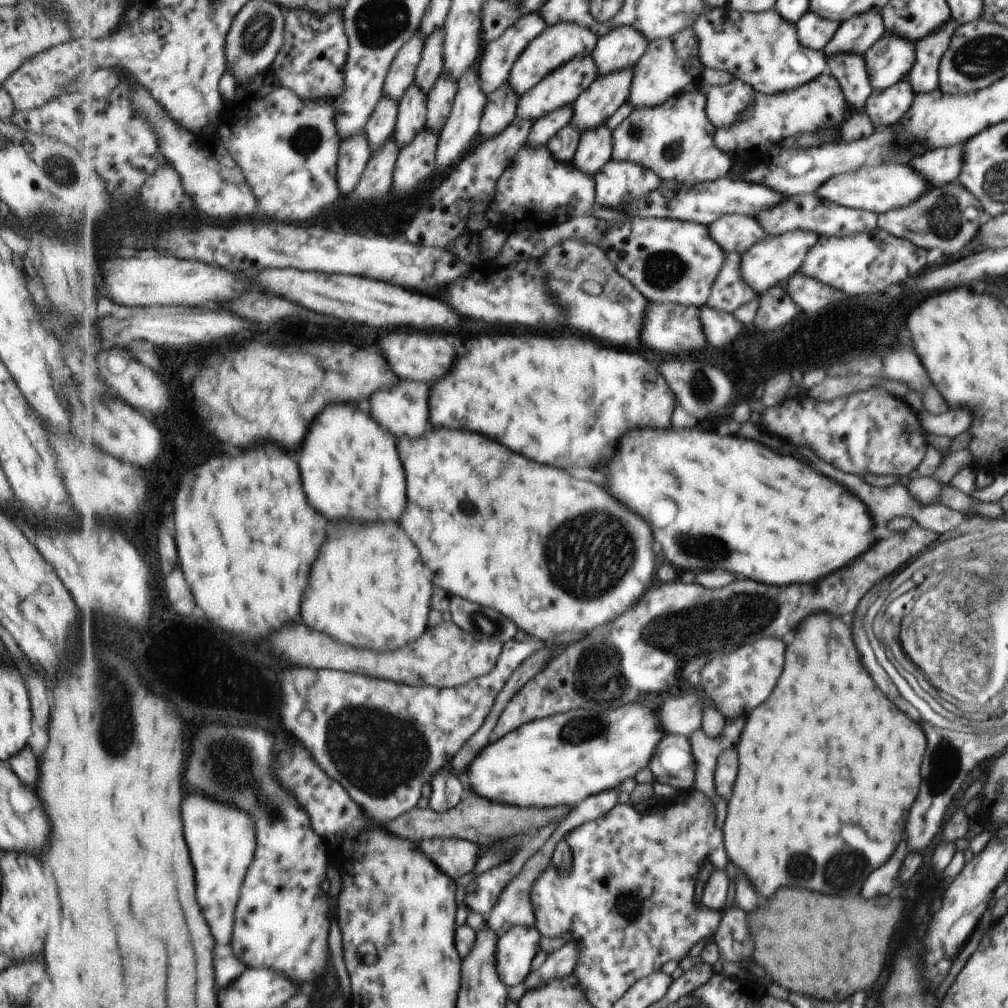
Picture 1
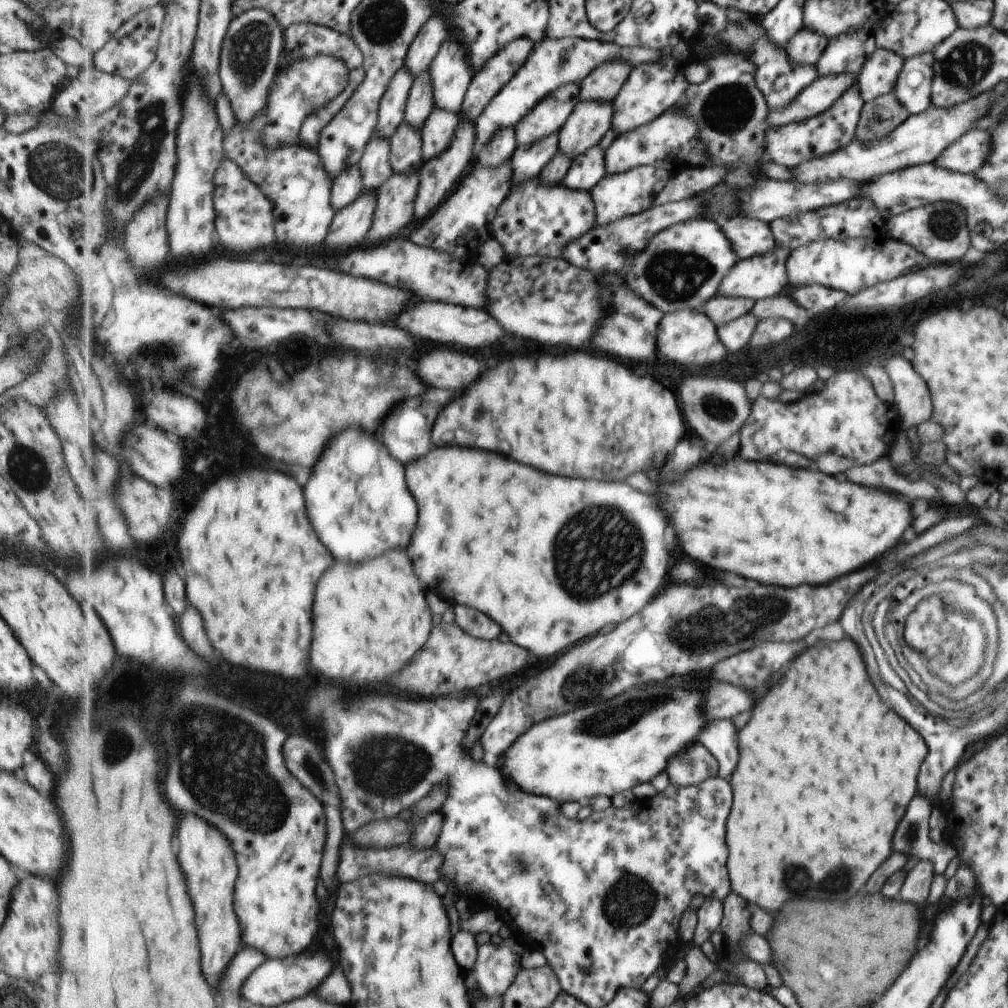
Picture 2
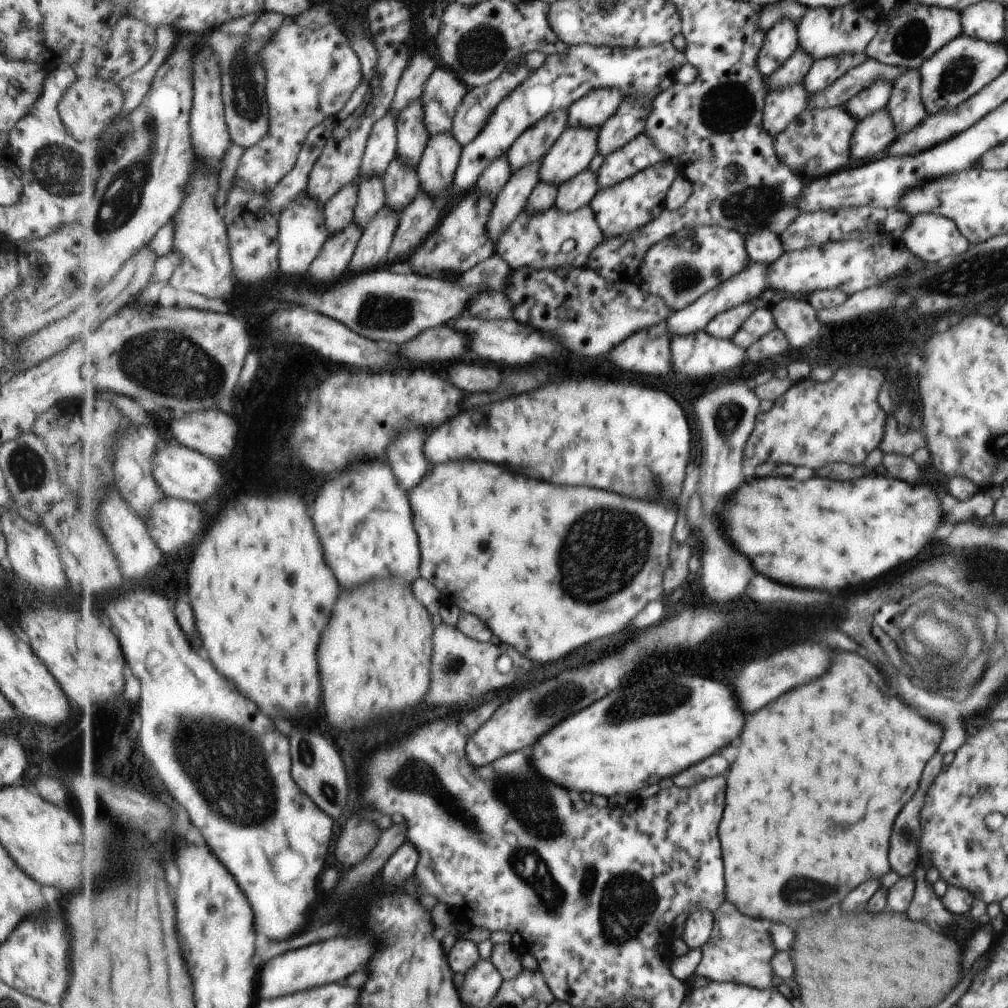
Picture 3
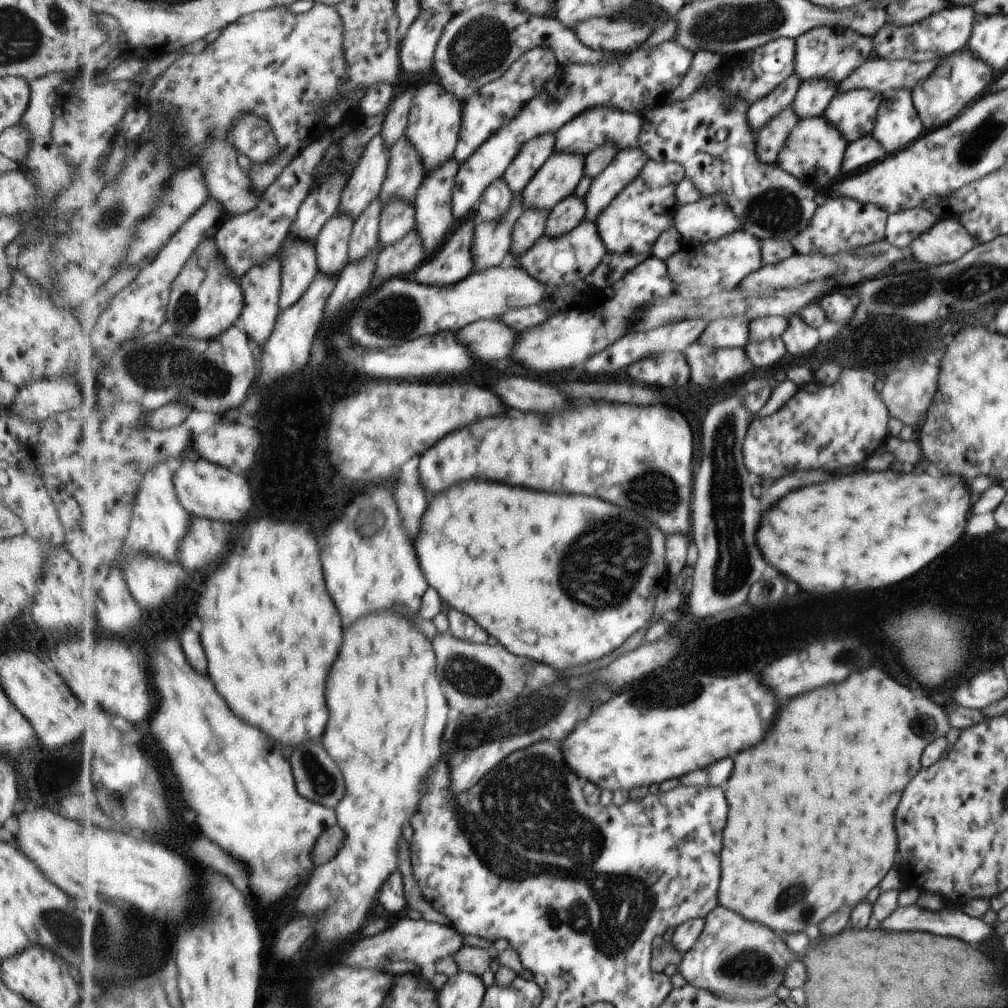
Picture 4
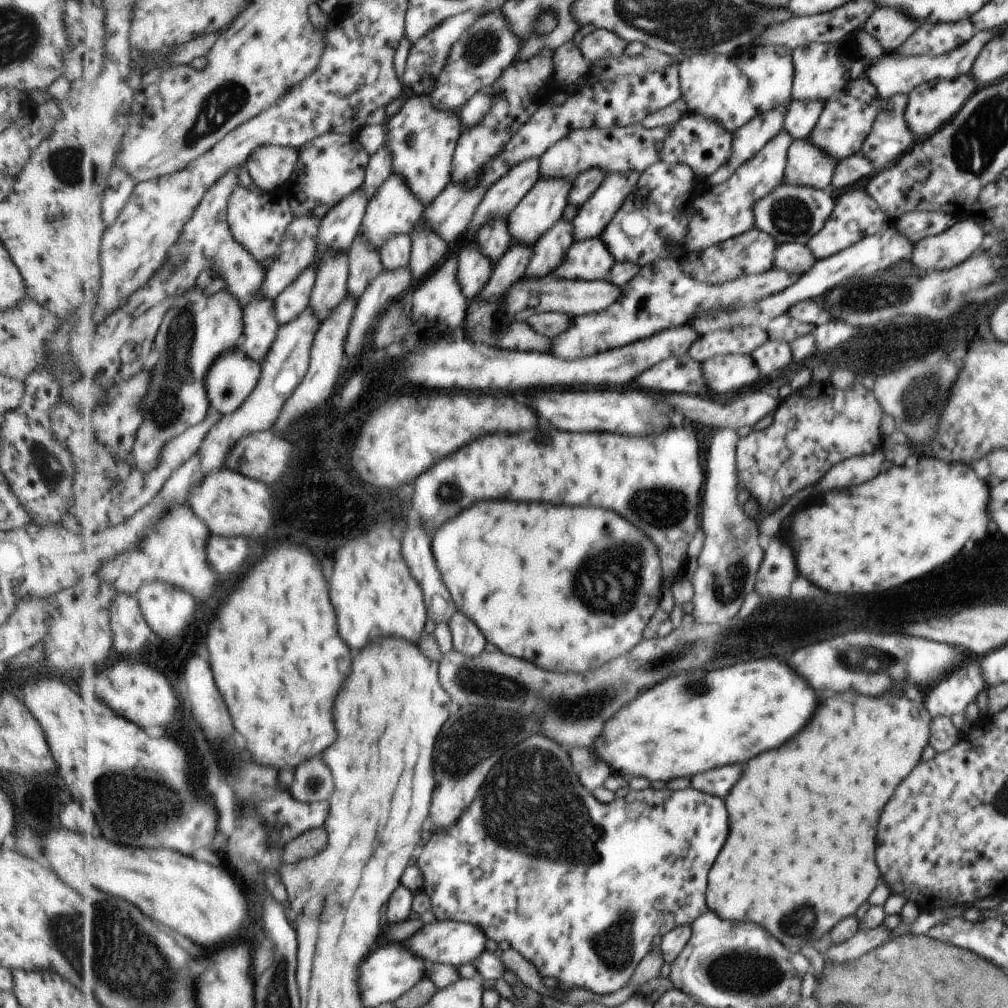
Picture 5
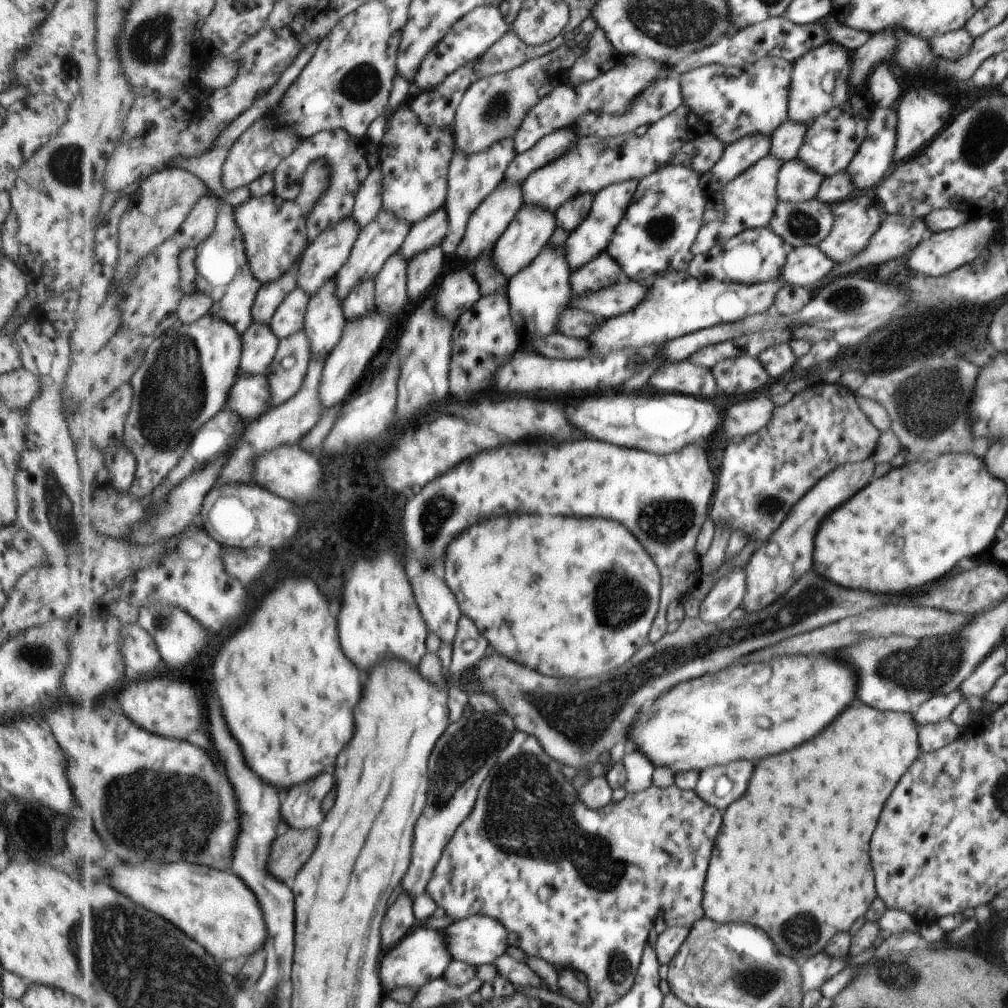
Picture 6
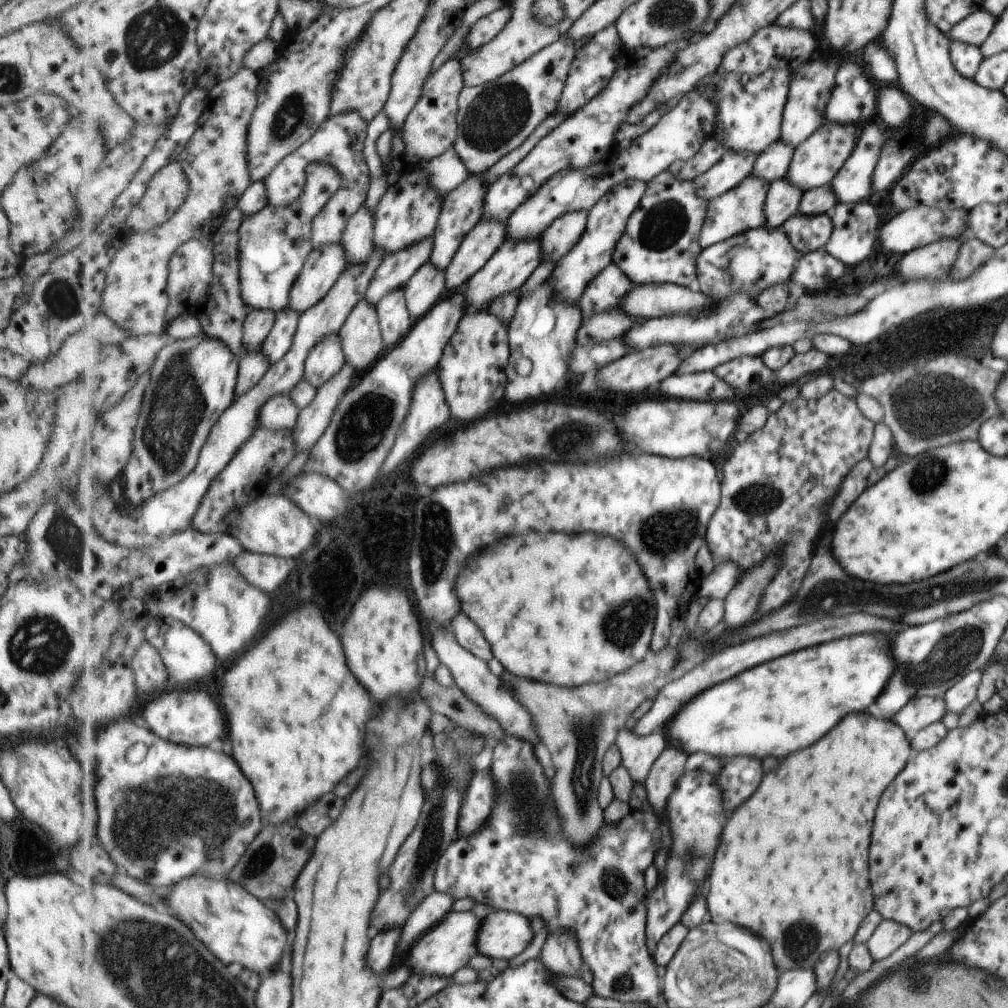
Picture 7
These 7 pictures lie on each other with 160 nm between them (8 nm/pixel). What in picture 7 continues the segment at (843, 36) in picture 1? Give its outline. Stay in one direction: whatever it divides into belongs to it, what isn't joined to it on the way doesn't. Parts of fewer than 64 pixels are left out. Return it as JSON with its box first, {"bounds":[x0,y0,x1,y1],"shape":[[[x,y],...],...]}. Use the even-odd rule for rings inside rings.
{"bounds":[750,138,794,184],"shape":[[[779,138],[756,156],[750,174],[763,179],[767,184],[785,177],[794,148],[792,144],[785,144]]]}

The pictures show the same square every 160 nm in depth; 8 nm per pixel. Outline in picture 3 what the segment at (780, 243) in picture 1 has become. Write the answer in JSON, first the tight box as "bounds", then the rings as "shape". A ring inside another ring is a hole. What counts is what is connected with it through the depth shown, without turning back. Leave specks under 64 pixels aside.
{"bounds":[667,262,770,339],"shape":[[[749,262],[747,268],[742,273],[736,274],[733,278],[730,278],[730,280],[722,282],[717,288],[710,290],[687,308],[675,312],[667,320],[668,332],[673,334],[671,339],[673,337],[687,336],[706,330],[707,325],[709,325],[718,314],[742,305],[743,303],[753,302],[761,293],[770,288],[766,281],[767,271],[768,265]]]}

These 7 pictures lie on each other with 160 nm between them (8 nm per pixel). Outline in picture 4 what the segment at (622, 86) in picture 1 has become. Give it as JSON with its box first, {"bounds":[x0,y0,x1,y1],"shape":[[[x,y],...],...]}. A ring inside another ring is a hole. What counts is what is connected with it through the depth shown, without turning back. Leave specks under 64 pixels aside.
{"bounds":[522,151,586,212],"shape":[[[554,151],[522,192],[524,208],[550,210],[551,212],[564,198],[574,194],[583,176],[586,176],[586,157],[581,153]]]}

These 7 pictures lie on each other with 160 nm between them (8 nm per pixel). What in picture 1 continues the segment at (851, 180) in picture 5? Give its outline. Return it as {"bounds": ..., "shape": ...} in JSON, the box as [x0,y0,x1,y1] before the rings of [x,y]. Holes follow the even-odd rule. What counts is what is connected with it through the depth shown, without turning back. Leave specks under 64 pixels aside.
{"bounds":[863,78,914,130],"shape":[[[905,78],[883,90],[872,89],[863,106],[864,119],[871,121],[875,130],[897,124],[910,110],[914,93]]]}

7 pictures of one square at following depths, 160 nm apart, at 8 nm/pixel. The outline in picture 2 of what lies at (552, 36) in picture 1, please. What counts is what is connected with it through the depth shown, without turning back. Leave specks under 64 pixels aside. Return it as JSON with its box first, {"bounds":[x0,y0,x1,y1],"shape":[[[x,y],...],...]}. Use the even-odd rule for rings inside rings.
{"bounds":[476,38,667,150],"shape":[[[545,38],[534,44],[534,49],[522,64],[522,67],[515,73],[515,76],[492,98],[492,101],[484,108],[484,111],[476,118],[477,124],[477,148],[481,150],[483,144],[487,144],[497,130],[503,126],[515,126],[530,113],[539,101],[549,97],[551,93],[558,92],[563,85],[581,84],[601,65],[609,61],[627,61],[637,65],[655,64],[666,57],[667,52],[655,49],[639,47],[622,47],[617,43],[608,43],[595,39],[584,38]]]}

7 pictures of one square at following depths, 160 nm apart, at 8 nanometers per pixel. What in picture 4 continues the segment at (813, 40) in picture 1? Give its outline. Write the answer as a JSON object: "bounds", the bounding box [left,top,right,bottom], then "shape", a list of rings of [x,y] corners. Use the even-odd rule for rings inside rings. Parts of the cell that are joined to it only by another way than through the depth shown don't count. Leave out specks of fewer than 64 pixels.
{"bounds":[747,72,800,132],"shape":[[[795,72],[784,78],[769,94],[758,98],[750,104],[747,109],[747,122],[752,130],[756,132],[775,113],[781,112],[786,106],[791,106],[800,81]]]}

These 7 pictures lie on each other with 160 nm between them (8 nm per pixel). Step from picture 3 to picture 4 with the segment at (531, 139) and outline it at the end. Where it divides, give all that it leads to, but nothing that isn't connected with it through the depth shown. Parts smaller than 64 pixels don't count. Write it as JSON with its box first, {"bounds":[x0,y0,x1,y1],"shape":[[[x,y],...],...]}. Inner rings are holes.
{"bounds":[504,133,556,196],"shape":[[[547,133],[542,136],[543,138],[537,137],[533,142],[529,142],[531,146],[524,146],[504,174],[504,179],[515,196],[521,196],[533,176],[541,170],[556,150],[556,134]]]}

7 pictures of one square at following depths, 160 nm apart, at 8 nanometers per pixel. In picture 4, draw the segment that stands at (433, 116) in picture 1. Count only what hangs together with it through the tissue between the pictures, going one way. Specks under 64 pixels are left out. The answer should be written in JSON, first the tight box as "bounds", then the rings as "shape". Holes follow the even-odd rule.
{"bounds":[415,156,460,252],"shape":[[[455,156],[446,164],[439,165],[437,169],[433,169],[426,173],[415,200],[416,205],[416,226],[418,233],[423,239],[423,244],[429,252],[437,252],[441,248],[441,244],[445,242],[445,238],[449,236],[449,232],[453,230],[453,226],[457,224],[455,216],[453,216],[453,193],[456,183],[456,176],[460,169],[460,163]]]}

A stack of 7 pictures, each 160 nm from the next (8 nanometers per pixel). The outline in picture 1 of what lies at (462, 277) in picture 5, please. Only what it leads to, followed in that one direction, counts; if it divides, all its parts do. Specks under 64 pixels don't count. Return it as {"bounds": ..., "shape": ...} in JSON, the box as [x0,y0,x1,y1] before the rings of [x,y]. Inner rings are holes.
{"bounds":[529,102,575,146],"shape":[[[574,102],[566,104],[553,112],[550,112],[541,118],[535,126],[533,126],[533,132],[529,136],[529,144],[533,146],[547,146],[549,140],[563,128],[569,121],[575,116]]]}

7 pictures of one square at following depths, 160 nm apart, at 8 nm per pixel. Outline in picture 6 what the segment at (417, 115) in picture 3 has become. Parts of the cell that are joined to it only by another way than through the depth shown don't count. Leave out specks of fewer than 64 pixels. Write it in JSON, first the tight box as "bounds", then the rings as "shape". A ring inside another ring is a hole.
{"bounds":[338,209,412,300],"shape":[[[381,209],[375,220],[369,222],[360,231],[349,260],[338,272],[338,293],[340,297],[344,300],[347,293],[363,279],[373,279],[375,281],[376,276],[380,273],[380,270],[383,270],[384,264],[387,264],[391,255],[399,252],[411,229],[412,226],[408,220],[400,219]]]}

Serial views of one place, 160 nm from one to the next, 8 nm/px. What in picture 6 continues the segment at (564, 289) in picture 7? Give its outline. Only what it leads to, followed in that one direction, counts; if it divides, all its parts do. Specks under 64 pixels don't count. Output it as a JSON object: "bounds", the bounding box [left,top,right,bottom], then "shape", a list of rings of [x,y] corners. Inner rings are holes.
{"bounds":[565,179,638,270],"shape":[[[638,179],[623,181],[622,183],[613,183],[600,190],[594,198],[590,216],[572,231],[565,241],[565,252],[567,252],[567,260],[571,264],[573,270],[579,270],[583,264],[587,264],[589,260],[593,260],[599,252],[607,250],[609,242],[615,234],[622,218],[626,216],[627,209],[634,201],[635,193],[638,190]]]}

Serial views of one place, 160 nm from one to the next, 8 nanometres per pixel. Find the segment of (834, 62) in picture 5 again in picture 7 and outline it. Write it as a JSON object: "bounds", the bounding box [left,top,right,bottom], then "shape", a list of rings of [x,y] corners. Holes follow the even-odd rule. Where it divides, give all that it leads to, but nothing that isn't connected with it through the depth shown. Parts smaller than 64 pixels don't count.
{"bounds":[780,60,838,146],"shape":[[[813,60],[813,62],[807,61],[803,66],[791,71],[789,94],[781,122],[780,140],[785,144],[797,146],[825,120],[824,110],[830,99],[837,69],[838,66],[833,62]]]}

